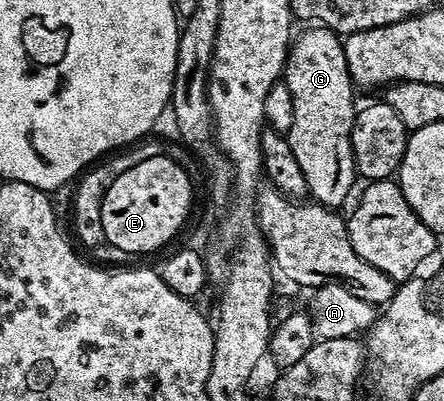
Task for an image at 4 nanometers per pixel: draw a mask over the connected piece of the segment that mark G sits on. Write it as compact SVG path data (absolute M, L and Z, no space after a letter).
M314 25L302 36L293 40L286 57L284 82L288 85L288 93L292 93L292 129L288 133L290 148L296 157L296 165L300 165L300 173L304 173L304 181L309 198L321 203L329 209L341 208L346 194L354 187L356 172L352 157L352 125L356 114L354 94L356 88L348 73L346 48L343 40L335 32L321 25Z

